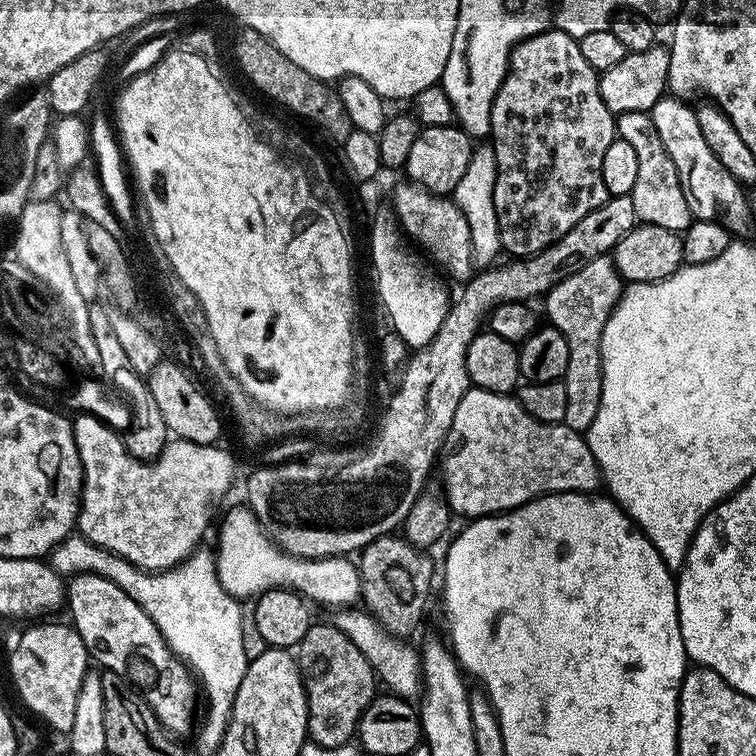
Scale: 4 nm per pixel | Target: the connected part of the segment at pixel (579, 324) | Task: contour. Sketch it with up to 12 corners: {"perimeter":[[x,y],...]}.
{"perimeter":[[611,255],[546,294],[570,346],[566,418],[587,433],[602,398],[602,330],[625,287]]}

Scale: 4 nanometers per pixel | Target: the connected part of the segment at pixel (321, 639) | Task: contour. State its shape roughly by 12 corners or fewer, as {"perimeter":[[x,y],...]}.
{"perimeter":[[335,623],[298,646],[311,743],[356,736],[378,695],[366,654]]}

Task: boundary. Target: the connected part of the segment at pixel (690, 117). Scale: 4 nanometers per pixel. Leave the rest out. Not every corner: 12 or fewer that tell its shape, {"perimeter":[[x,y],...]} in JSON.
{"perimeter":[[695,107],[650,115],[695,219],[752,224],[745,189],[706,146]]}

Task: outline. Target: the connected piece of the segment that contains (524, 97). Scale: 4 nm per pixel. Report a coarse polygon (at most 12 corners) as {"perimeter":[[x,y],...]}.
{"perimeter":[[579,39],[514,45],[494,210],[536,255],[608,201],[618,139]]}

